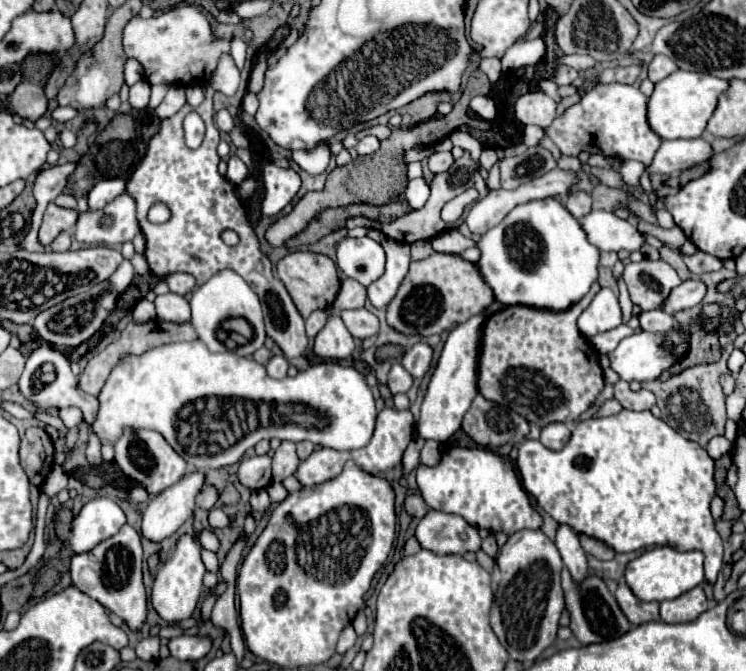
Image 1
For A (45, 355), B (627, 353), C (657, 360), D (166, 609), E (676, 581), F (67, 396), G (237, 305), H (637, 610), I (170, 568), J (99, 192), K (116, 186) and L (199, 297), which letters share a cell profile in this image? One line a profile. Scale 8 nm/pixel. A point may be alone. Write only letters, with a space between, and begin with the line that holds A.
A F
B C
D I
E
G L
H
J K

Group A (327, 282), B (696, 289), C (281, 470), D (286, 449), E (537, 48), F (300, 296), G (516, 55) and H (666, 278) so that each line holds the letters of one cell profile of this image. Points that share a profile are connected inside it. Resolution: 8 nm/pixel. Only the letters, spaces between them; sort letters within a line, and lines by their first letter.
A F
B
C D
E G
H

